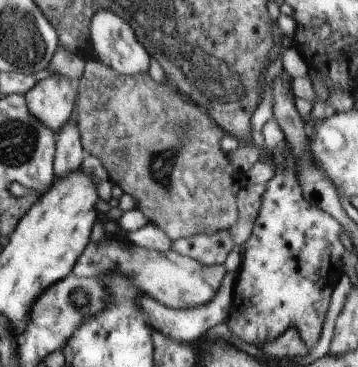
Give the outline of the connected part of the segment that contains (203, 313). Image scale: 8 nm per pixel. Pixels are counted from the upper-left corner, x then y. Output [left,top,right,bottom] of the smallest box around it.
[138,271,238,344]

